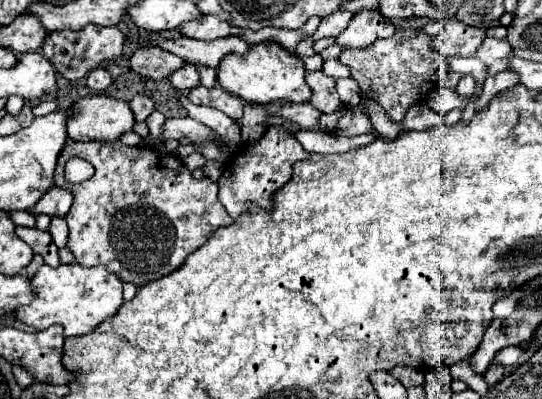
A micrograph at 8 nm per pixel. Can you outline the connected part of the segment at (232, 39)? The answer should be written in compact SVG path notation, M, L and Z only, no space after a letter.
M151 34L149 40L153 46L169 50L169 52L181 56L183 60L187 60L191 64L213 66L213 68L219 66L223 56L245 54L251 48L251 44L247 40L243 40L241 36L227 36L227 38L205 42L205 40L193 40L187 36L181 36L177 40L163 40L157 34Z

